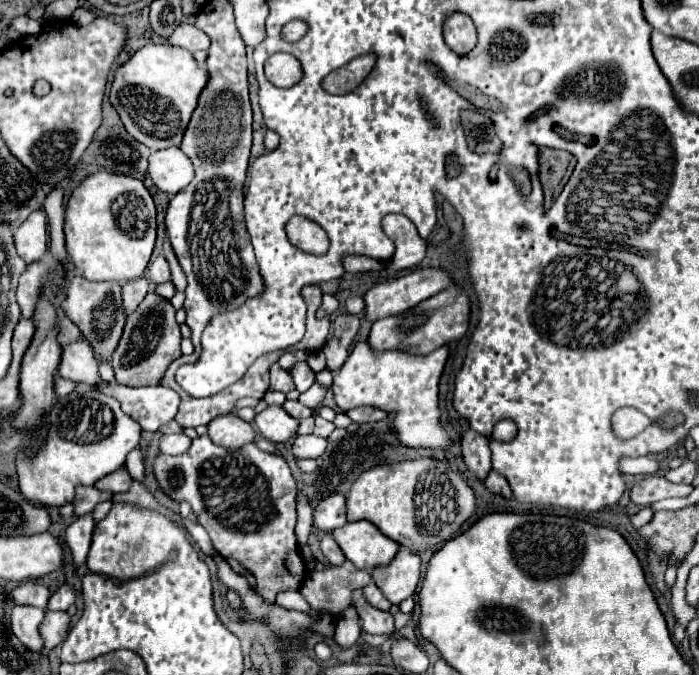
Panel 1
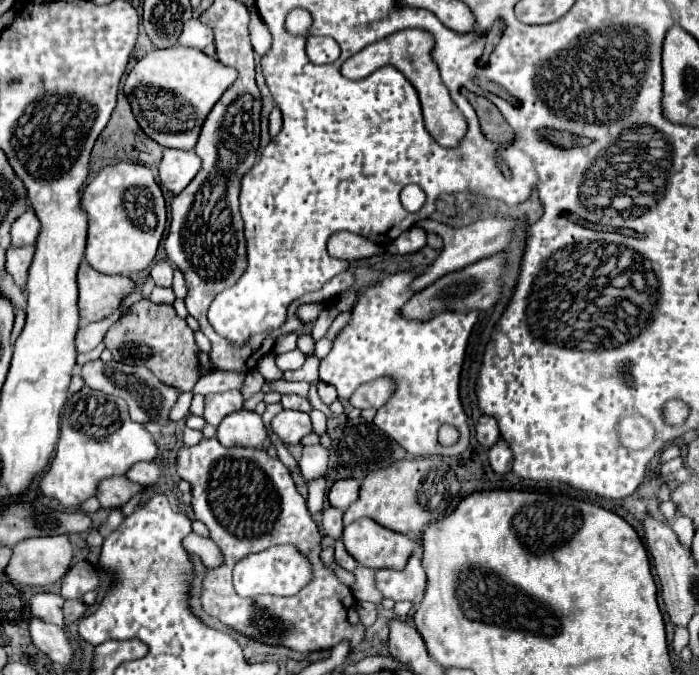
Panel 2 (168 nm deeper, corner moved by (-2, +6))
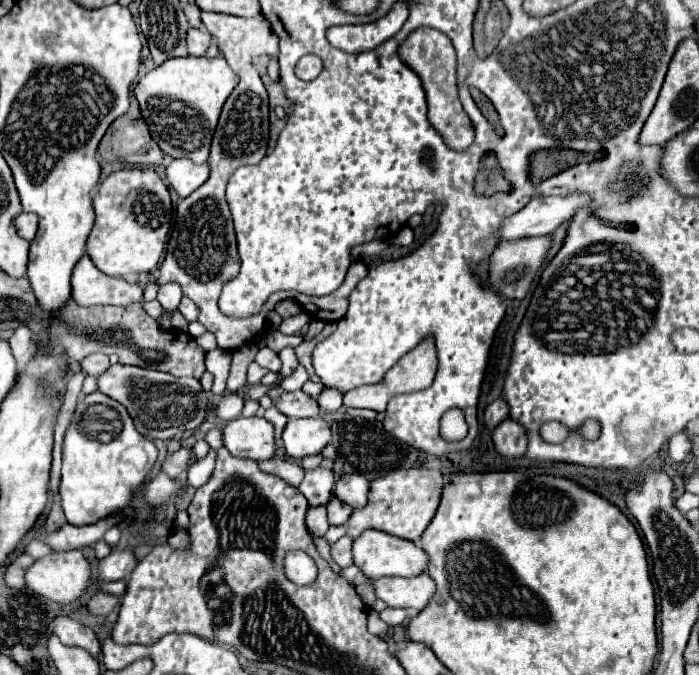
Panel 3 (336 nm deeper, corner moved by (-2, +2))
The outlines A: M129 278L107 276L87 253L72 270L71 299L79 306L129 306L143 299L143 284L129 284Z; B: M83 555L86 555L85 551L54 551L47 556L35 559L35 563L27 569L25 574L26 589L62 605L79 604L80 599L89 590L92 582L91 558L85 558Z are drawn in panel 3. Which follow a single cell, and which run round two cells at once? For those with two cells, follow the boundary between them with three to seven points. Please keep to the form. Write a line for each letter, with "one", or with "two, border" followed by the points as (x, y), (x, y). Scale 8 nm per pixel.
A: one
B: one

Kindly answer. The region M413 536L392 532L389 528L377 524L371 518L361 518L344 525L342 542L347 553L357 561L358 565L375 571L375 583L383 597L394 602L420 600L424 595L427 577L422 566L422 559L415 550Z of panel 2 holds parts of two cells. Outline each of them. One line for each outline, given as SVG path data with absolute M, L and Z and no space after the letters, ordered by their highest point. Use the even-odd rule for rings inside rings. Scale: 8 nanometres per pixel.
M367 517L344 525L342 532L342 542L347 553L357 561L358 565L373 569L373 571L383 568L403 569L407 565L409 557L417 552L415 542L411 542L411 540L415 540L413 536L392 532L389 528L385 528Z
M415 553L401 570L383 568L375 571L375 583L383 597L394 602L420 600L424 595L427 577L422 559Z

